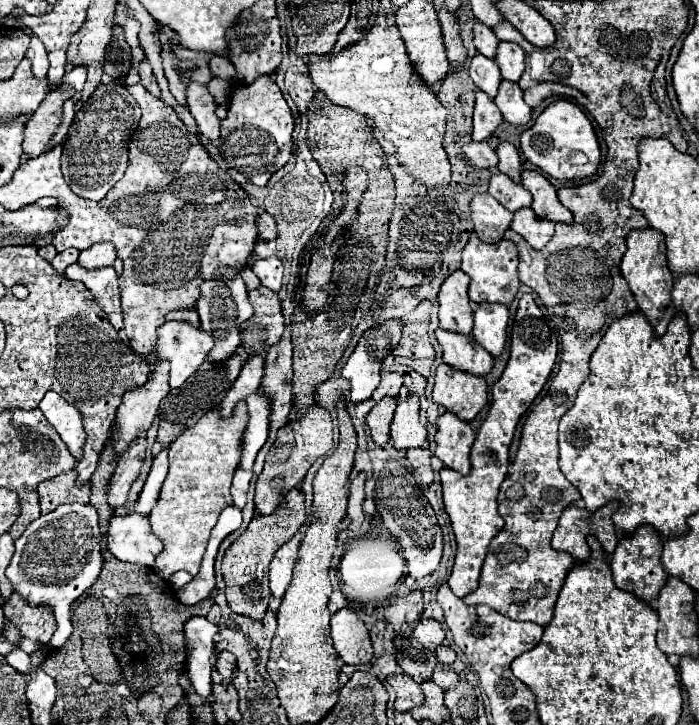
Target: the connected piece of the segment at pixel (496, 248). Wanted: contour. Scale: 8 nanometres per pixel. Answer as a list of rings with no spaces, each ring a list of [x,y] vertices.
[[[473,233],[469,243],[463,249],[463,265],[461,271],[467,273],[471,277],[471,285],[469,285],[469,297],[475,303],[503,303],[509,305],[517,291],[519,291],[519,277],[517,277],[517,265],[519,265],[519,253],[517,253],[517,245],[513,241],[499,241],[493,245],[487,245],[483,241],[477,239],[477,235]]]

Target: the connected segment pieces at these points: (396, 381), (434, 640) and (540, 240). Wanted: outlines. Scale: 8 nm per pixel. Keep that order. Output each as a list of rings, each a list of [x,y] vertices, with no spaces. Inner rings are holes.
[[[383,373],[379,387],[373,391],[373,399],[375,399],[375,401],[381,401],[381,399],[387,397],[387,395],[397,397],[401,385],[403,385],[403,377],[401,377],[399,373]]]
[[[421,619],[421,621],[417,623],[413,635],[423,643],[425,649],[435,651],[435,649],[441,645],[441,641],[445,639],[445,629],[443,629],[443,625],[441,625],[439,621],[435,621],[435,619]]]
[[[525,207],[525,209],[519,209],[513,217],[513,223],[511,223],[511,229],[515,233],[519,233],[533,249],[541,249],[545,247],[551,237],[553,237],[553,231],[555,231],[555,225],[551,221],[543,221],[539,219],[533,209]]]

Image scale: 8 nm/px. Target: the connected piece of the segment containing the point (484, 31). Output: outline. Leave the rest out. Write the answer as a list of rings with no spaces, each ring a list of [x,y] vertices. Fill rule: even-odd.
[[[475,23],[473,33],[475,33],[473,43],[475,43],[477,51],[479,51],[481,55],[485,55],[485,57],[493,59],[493,57],[495,57],[495,53],[497,53],[497,45],[499,45],[499,39],[495,37],[493,29],[483,27],[483,23]]]

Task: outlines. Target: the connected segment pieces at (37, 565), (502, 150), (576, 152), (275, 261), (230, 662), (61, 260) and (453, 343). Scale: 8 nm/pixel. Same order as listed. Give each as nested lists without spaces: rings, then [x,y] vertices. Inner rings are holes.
[[[69,503],[69,505],[63,505],[63,507],[57,507],[55,511],[51,511],[51,513],[47,513],[47,515],[41,515],[37,521],[33,521],[27,529],[25,529],[25,533],[21,535],[21,539],[19,541],[15,541],[15,555],[13,555],[13,559],[11,559],[11,563],[9,563],[9,567],[7,567],[7,577],[9,577],[9,581],[13,583],[13,587],[15,587],[15,591],[19,593],[19,595],[23,595],[31,605],[51,605],[53,607],[53,611],[55,611],[55,619],[57,619],[57,631],[53,633],[53,639],[51,639],[51,647],[61,647],[67,639],[69,639],[69,635],[73,633],[73,623],[71,623],[71,603],[73,603],[73,599],[75,599],[75,593],[73,595],[69,595],[69,593],[63,593],[63,591],[57,591],[57,589],[53,589],[53,587],[85,587],[83,591],[87,591],[87,587],[91,587],[93,583],[95,583],[95,579],[97,579],[97,575],[99,575],[99,571],[101,571],[101,549],[99,549],[99,525],[97,525],[97,511],[95,511],[95,507],[93,505],[81,505],[81,503]]]
[[[501,143],[497,147],[497,155],[499,155],[499,165],[497,169],[505,175],[509,175],[515,183],[521,183],[521,159],[519,159],[519,151],[511,145],[511,143]]]
[[[565,99],[551,103],[535,119],[533,127],[521,133],[521,151],[535,167],[539,167],[549,177],[555,177],[561,181],[575,181],[575,179],[591,177],[597,173],[597,167],[601,163],[599,141],[597,141],[591,121],[575,103],[565,101]]]
[[[279,257],[257,259],[253,263],[253,273],[261,279],[261,285],[269,287],[271,291],[279,291],[281,279],[283,279],[283,265],[281,265]]]
[[[221,651],[221,653],[217,655],[215,669],[225,677],[225,679],[223,679],[223,685],[227,685],[227,683],[231,681],[231,675],[233,675],[235,667],[237,667],[237,659],[235,659],[233,653],[229,653],[229,651]]]
[[[75,248],[66,249],[61,253],[57,253],[51,262],[53,268],[57,271],[63,271],[65,267],[75,263],[78,259],[80,251]]]
[[[435,331],[439,345],[443,347],[443,363],[459,371],[485,377],[493,369],[493,359],[471,339],[471,335],[459,335],[451,331]]]

